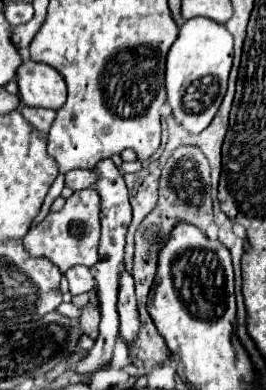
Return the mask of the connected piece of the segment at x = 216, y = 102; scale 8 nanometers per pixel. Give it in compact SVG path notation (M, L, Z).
M188 19L178 33L178 39L168 51L166 61L166 89L168 103L172 105L174 119L188 131L204 131L216 115L228 85L232 67L232 35L228 29L212 19Z

